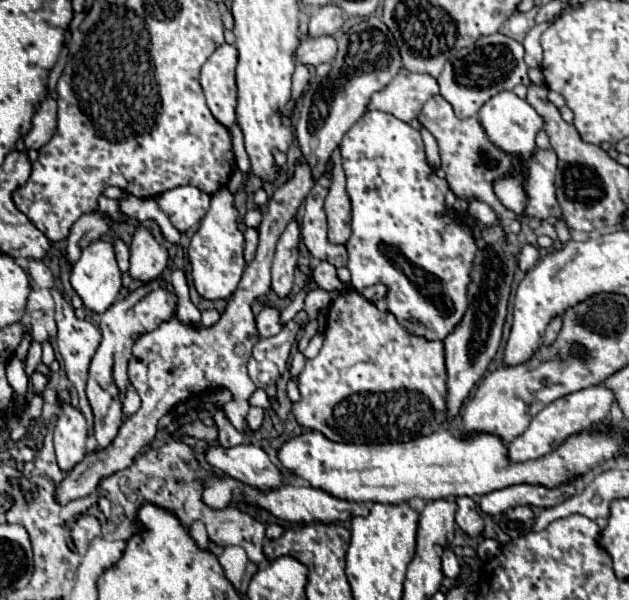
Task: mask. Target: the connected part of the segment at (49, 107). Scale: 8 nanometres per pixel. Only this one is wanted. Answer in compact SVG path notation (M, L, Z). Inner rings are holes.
M48 95L40 105L38 113L32 117L32 129L24 137L28 149L40 149L56 131L56 101Z

